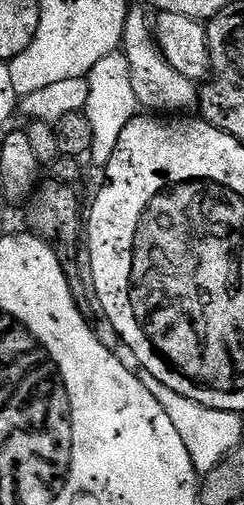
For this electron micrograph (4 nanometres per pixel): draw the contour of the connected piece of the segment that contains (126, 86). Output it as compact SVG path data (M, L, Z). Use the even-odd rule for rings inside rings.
M119 51L100 59L100 63L92 67L87 85L88 99L84 112L88 123L92 123L92 147L88 157L98 167L104 167L112 159L112 151L116 151L116 143L120 143L120 131L124 131L131 119L140 113L136 91L132 91L132 71L125 52Z

